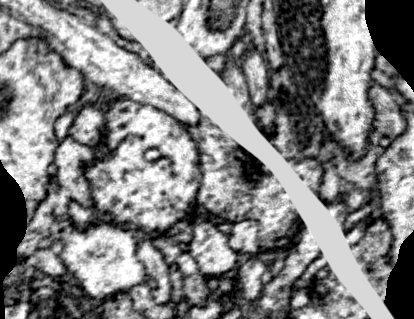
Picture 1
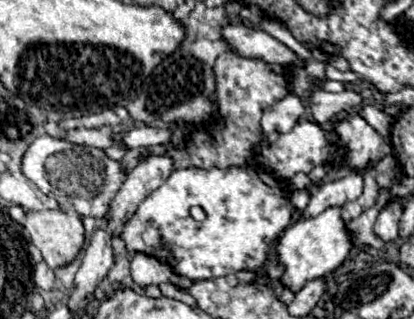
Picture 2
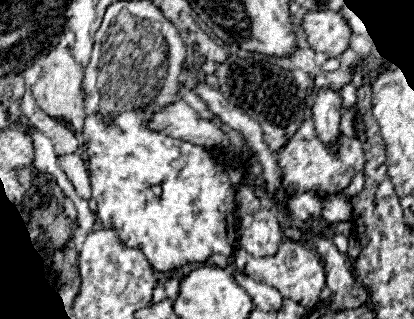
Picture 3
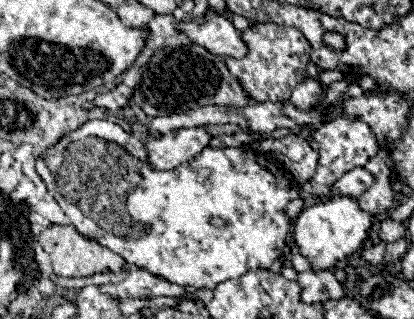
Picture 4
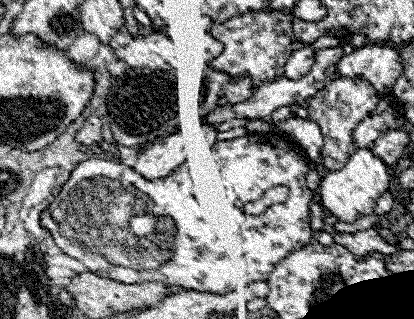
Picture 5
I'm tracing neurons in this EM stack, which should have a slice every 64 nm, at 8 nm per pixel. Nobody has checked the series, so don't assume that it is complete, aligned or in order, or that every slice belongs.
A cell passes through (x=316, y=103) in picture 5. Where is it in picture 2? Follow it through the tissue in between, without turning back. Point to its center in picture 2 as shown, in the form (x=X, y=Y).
(x=363, y=145)

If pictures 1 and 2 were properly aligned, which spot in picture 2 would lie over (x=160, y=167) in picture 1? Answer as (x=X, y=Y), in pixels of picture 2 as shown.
(x=210, y=204)

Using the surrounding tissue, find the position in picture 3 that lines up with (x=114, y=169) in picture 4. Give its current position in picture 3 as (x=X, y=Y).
(x=145, y=85)

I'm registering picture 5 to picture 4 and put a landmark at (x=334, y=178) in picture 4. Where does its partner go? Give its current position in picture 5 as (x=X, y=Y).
(x=339, y=140)

